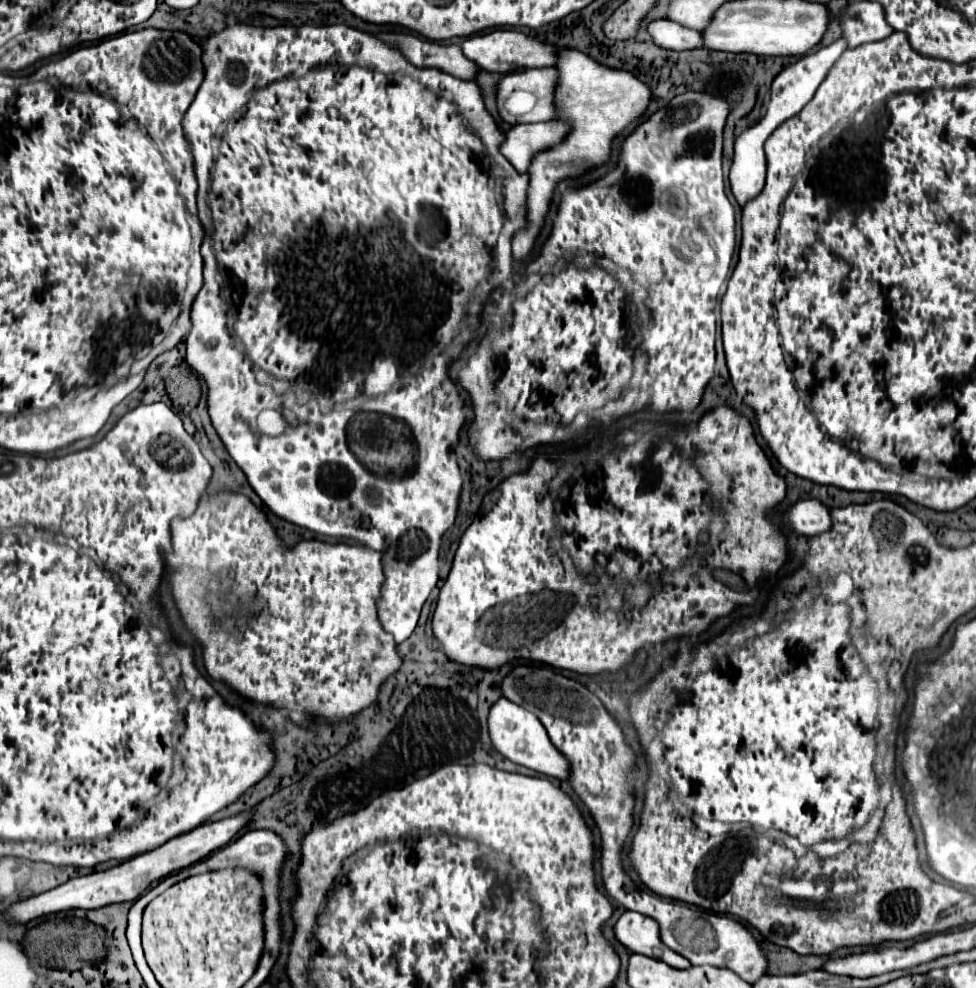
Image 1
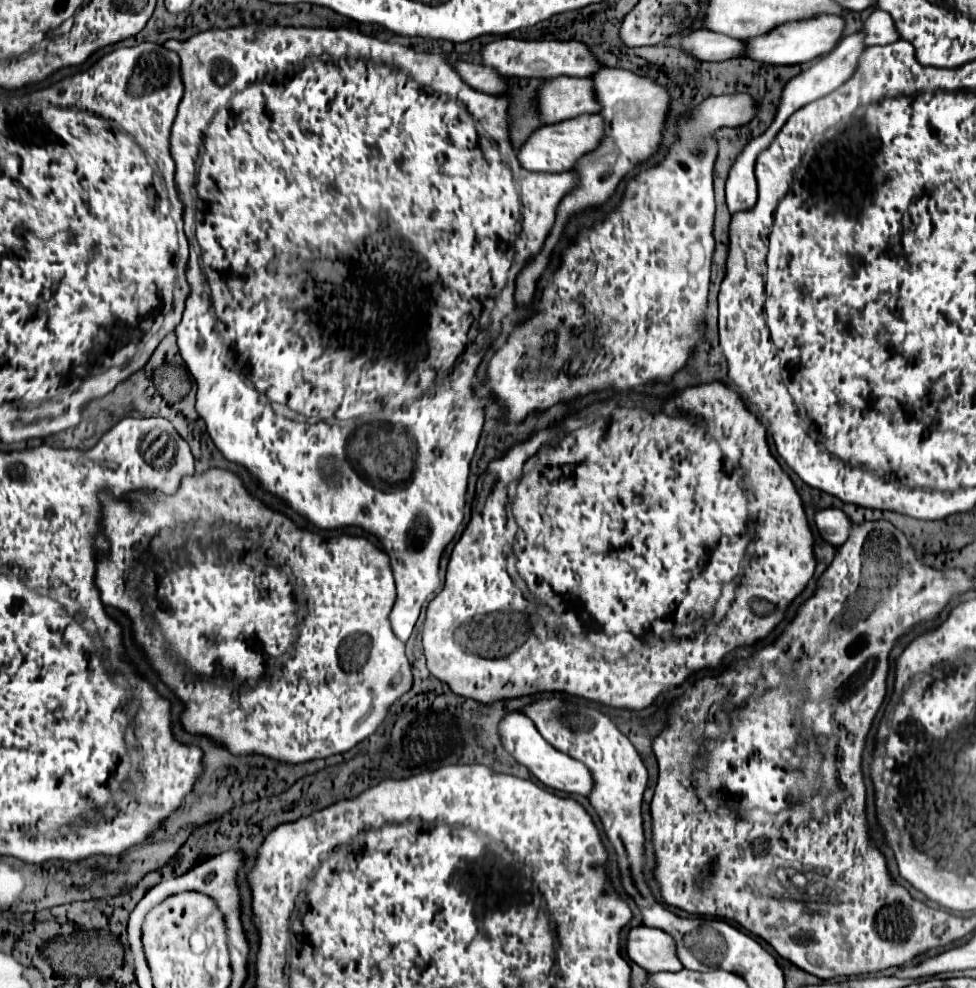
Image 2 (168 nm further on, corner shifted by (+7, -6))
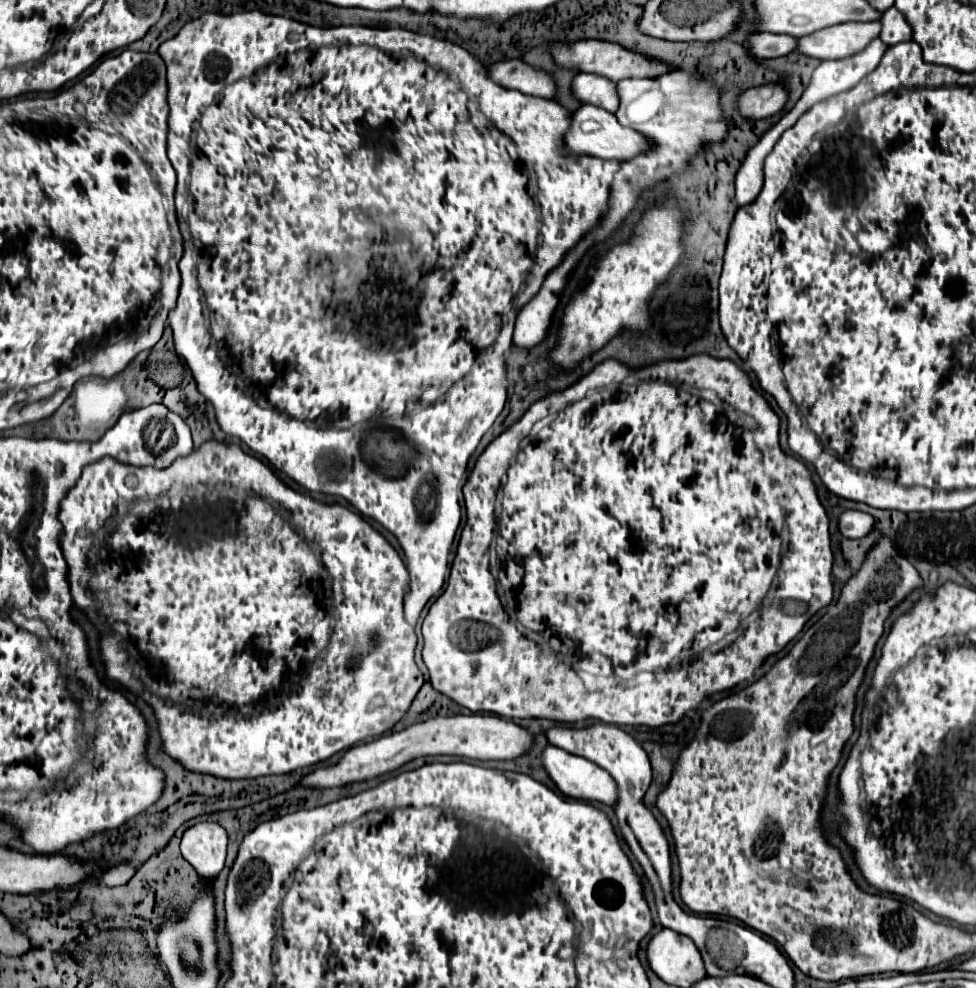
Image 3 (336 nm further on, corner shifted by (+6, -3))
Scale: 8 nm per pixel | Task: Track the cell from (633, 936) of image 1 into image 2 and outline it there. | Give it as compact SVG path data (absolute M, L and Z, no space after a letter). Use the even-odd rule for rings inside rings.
M635 926L627 934L627 956L647 972L679 972L683 966L669 934L649 926Z

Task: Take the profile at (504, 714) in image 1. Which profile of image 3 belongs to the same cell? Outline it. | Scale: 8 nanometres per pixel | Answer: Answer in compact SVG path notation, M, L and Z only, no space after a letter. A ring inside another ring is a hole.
M548 745L544 749L542 761L544 761L544 767L546 767L548 775L552 777L552 781L558 785L558 789L566 797L582 799L582 801L598 801L598 803L604 803L604 805L610 805L610 807L616 805L616 801L618 801L616 781L610 779L608 771L604 771L602 767L598 767L596 763L592 763L592 761L588 761L584 757L572 755L568 751L564 751L564 749L556 749L554 745Z

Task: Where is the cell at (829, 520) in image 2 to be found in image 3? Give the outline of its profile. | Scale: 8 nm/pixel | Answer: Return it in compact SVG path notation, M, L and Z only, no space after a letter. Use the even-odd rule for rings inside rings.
M844 511L840 515L840 533L850 539L866 537L874 527L874 517L862 511Z

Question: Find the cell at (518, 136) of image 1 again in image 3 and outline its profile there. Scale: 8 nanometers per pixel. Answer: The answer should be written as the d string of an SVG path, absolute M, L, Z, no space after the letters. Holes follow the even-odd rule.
M582 105L572 117L572 125L570 125L570 131L566 133L564 147L570 153L594 155L594 157L600 157L600 159L628 161L628 159L634 159L634 157L650 151L650 139L644 137L642 133L630 129L630 127L622 127L616 121L614 113L608 113L606 109L600 109L596 105ZM584 129L588 129L588 131L584 131Z

